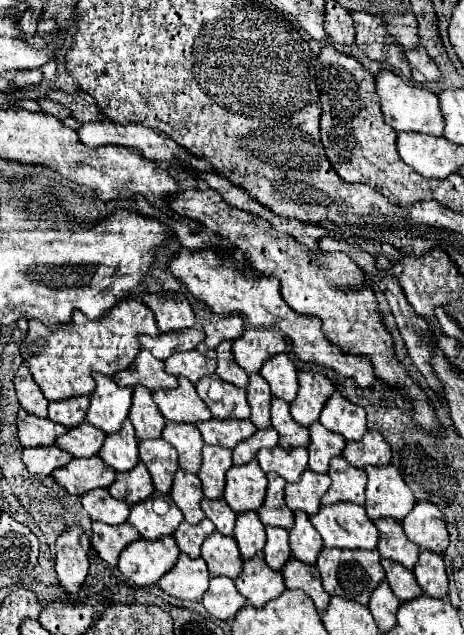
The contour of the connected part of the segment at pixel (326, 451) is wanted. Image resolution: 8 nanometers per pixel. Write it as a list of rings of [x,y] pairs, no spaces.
[[[313,422],[309,426],[311,442],[307,446],[309,450],[309,468],[317,474],[327,474],[329,460],[335,456],[341,456],[345,438],[341,434],[329,432],[321,422]]]

